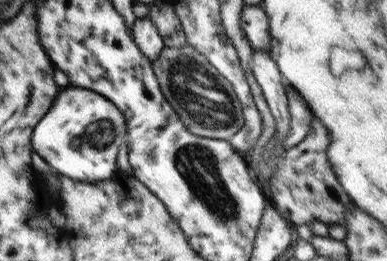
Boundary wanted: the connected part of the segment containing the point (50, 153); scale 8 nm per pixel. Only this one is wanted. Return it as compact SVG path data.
M68 86L68 90L58 93L50 110L40 119L32 133L32 146L45 162L60 176L66 176L79 182L106 181L118 173L117 156L120 144L126 142L128 126L126 118L115 104L96 94L93 90Z

